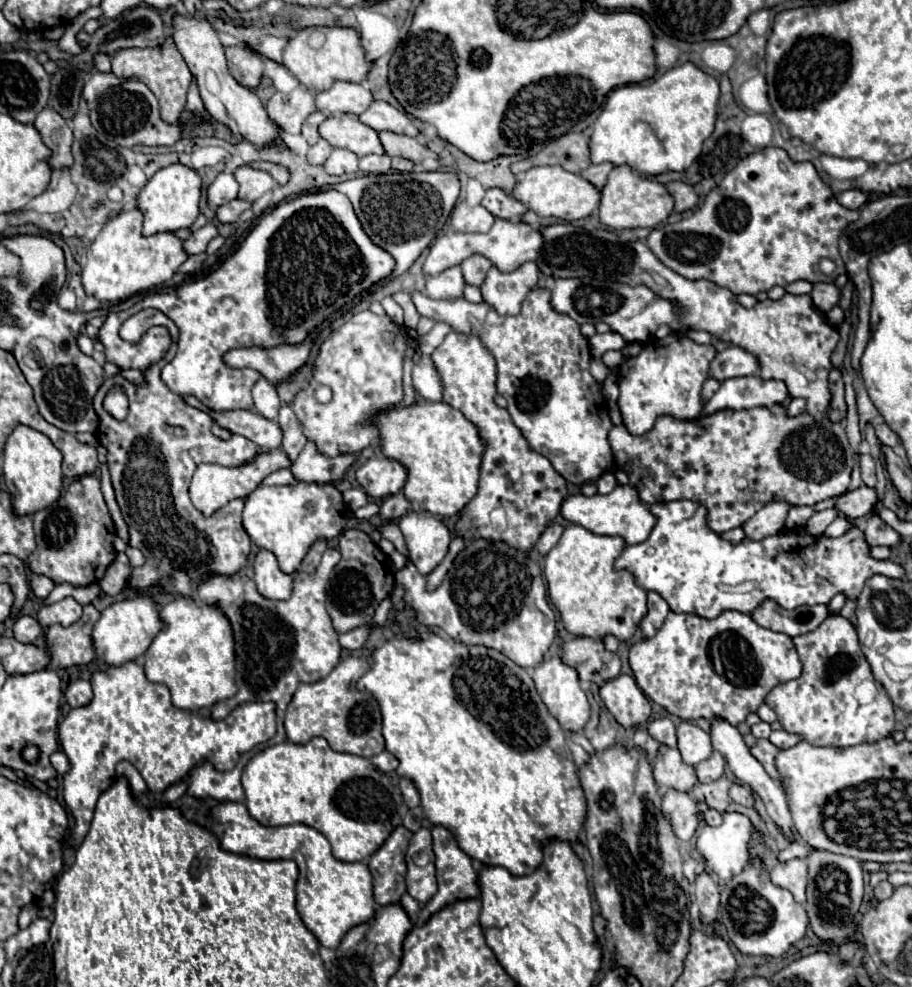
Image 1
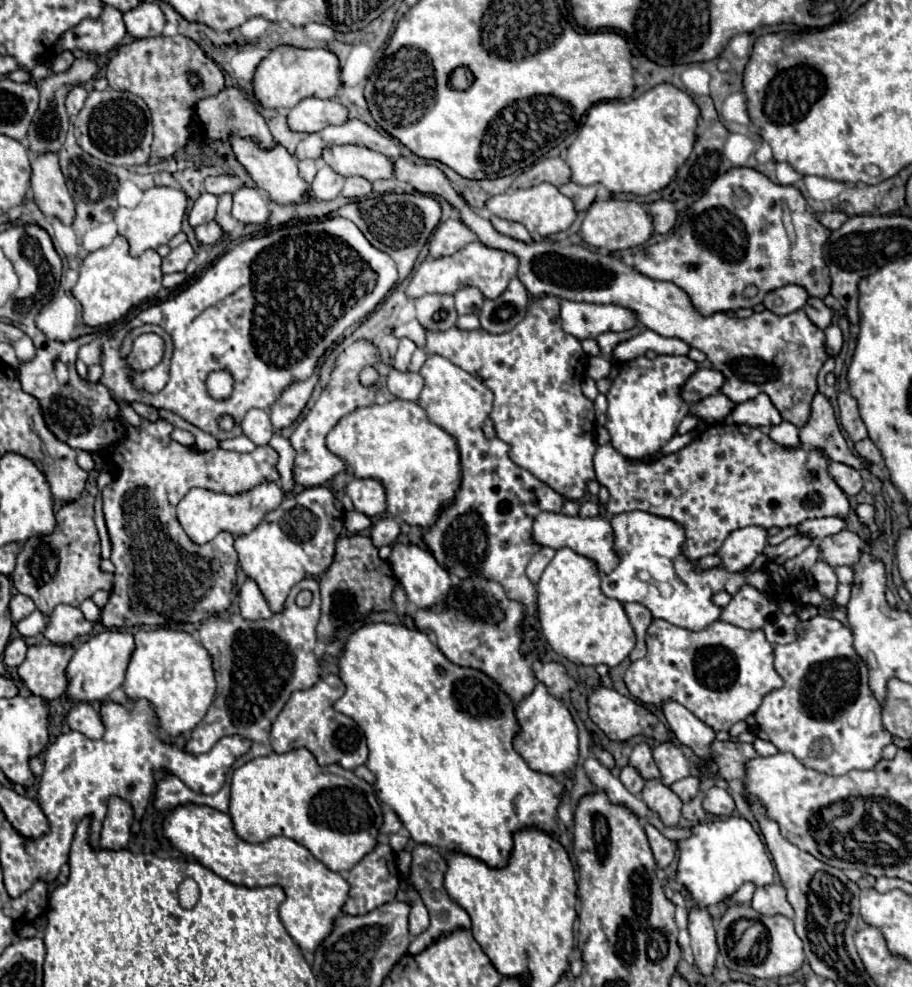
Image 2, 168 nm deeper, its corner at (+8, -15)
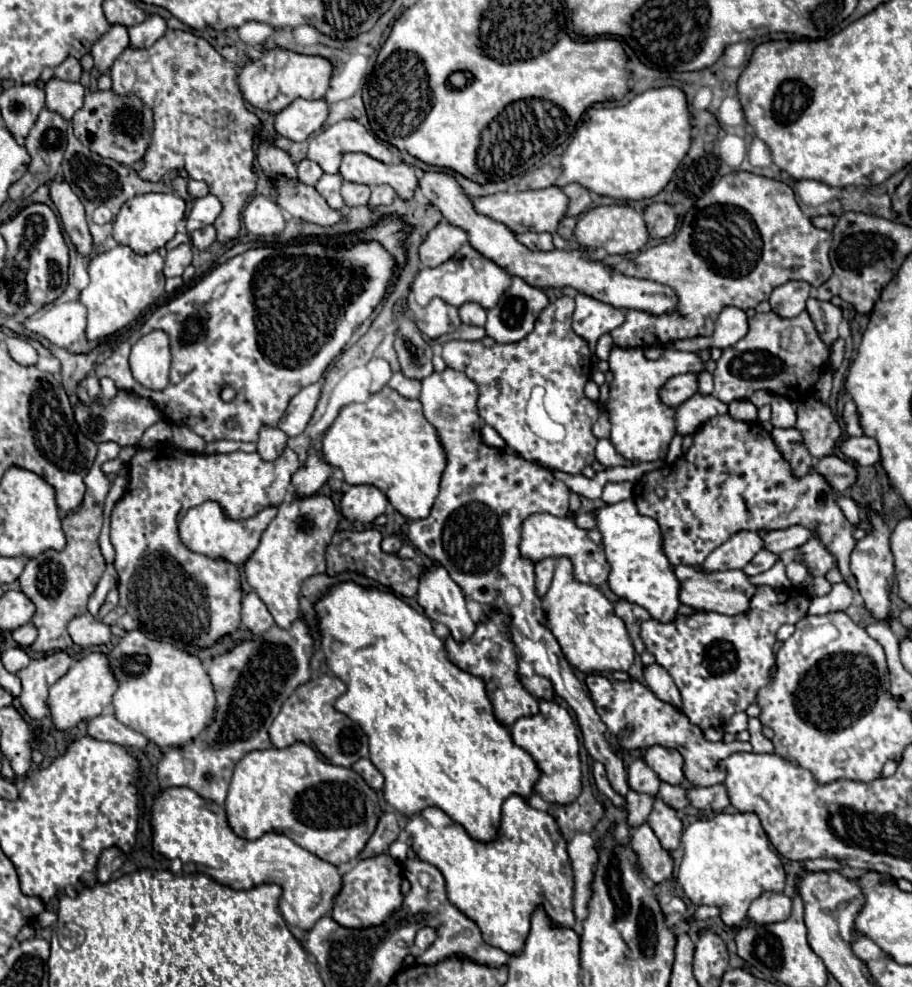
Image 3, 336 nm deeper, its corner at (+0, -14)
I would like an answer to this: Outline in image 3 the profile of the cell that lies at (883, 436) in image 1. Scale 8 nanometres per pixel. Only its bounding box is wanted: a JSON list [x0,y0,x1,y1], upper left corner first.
[841,435,881,465]

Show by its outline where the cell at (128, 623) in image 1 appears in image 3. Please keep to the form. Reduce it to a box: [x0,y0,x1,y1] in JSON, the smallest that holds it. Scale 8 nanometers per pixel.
[49,651,119,731]

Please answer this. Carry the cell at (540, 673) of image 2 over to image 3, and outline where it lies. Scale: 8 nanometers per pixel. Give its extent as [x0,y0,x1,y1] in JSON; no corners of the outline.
[521,675,553,701]

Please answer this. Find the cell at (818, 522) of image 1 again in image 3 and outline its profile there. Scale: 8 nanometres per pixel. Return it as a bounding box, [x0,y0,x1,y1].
[743,549,781,575]

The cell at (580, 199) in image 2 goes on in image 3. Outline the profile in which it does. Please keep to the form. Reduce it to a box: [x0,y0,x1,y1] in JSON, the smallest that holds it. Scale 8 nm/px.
[563,183,591,217]

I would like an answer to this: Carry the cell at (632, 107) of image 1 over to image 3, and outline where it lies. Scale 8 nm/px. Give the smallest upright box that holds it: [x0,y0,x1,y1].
[557,87,691,199]

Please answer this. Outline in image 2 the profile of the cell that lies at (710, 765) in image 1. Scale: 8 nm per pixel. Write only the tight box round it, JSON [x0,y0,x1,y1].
[671,776,699,802]

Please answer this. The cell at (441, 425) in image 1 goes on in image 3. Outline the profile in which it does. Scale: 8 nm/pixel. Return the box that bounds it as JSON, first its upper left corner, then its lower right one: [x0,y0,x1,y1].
[323,387,447,519]

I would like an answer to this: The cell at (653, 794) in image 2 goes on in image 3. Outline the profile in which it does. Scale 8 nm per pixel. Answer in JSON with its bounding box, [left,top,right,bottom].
[647,799,683,851]

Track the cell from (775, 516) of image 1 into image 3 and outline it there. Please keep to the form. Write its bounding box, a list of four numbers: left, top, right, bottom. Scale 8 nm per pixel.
[701,531,763,571]

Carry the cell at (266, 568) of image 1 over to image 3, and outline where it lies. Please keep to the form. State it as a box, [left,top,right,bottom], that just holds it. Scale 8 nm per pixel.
[241,591,275,633]

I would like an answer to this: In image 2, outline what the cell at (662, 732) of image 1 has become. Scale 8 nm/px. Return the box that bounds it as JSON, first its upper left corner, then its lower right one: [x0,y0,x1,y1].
[629,744,659,780]

